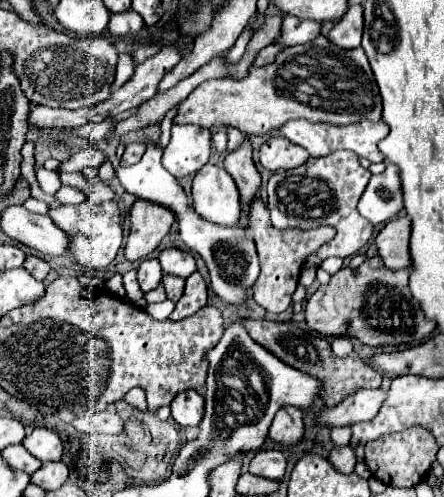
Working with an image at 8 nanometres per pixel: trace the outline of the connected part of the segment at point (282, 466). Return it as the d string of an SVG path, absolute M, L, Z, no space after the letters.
M262 449L254 455L250 461L250 473L272 479L272 481L282 481L286 473L286 457L278 449Z

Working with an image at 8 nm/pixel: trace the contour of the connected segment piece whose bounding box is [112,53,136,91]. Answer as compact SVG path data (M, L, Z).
M120 53L118 69L116 69L116 85L112 85L112 91L122 87L134 75L134 69L136 69L136 63L134 63L132 55L130 53Z

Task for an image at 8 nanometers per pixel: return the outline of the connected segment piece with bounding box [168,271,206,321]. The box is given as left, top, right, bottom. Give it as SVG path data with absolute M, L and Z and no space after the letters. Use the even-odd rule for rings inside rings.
M194 271L188 279L186 279L186 289L184 295L180 297L180 301L176 303L176 309L172 311L172 315L168 319L178 321L184 317L194 315L198 309L202 309L206 305L206 283L202 279L202 275L198 271Z

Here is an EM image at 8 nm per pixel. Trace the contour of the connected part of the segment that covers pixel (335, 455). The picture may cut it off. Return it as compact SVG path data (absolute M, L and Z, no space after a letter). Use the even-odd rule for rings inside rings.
M350 445L346 447L334 447L330 453L330 463L340 471L340 473L352 473L356 467L356 453Z

